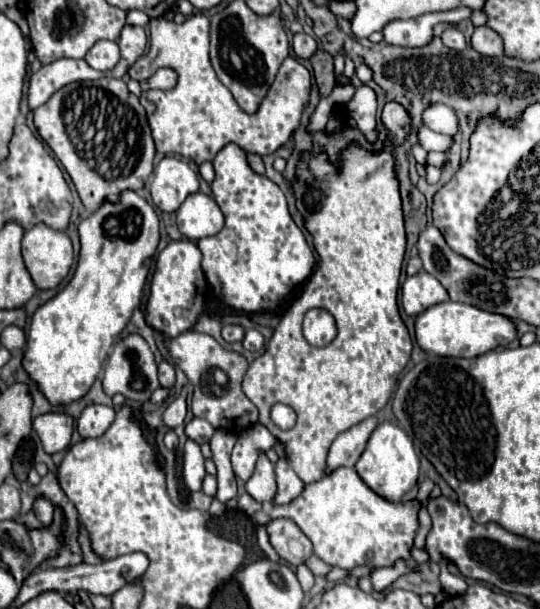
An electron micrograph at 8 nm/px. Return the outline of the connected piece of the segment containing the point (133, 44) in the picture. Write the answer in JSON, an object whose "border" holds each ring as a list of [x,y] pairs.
{"border":[[[124,25],[122,33],[118,37],[118,45],[120,45],[122,57],[116,63],[116,67],[112,71],[108,71],[106,75],[122,79],[126,75],[126,71],[136,63],[136,59],[146,51],[146,43],[148,43],[148,37],[146,37],[146,31],[142,27]]]}

